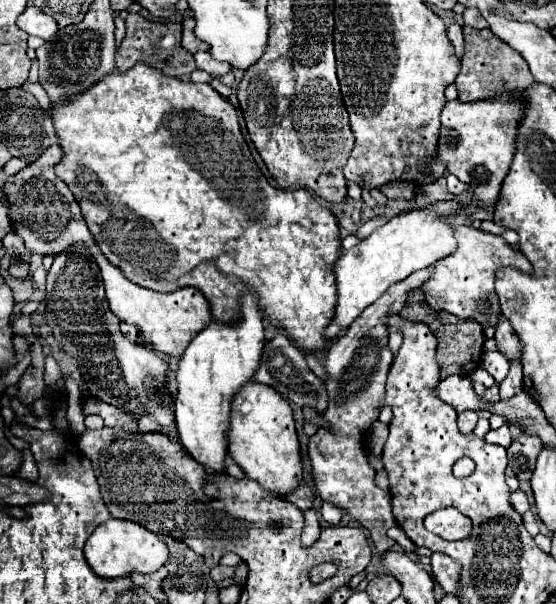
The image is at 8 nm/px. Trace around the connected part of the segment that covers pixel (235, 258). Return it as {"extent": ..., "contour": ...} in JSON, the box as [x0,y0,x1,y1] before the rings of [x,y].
{"extent":[51,63,341,353],"contour":[[[139,63],[137,67],[129,69],[127,73],[115,71],[115,73],[107,75],[93,89],[71,99],[69,103],[53,105],[51,119],[55,123],[59,145],[63,147],[63,153],[65,153],[63,161],[57,165],[55,171],[67,183],[71,193],[75,195],[75,199],[83,211],[83,217],[89,225],[89,231],[91,231],[95,243],[99,245],[101,253],[107,257],[107,261],[111,261],[117,269],[121,269],[121,273],[129,281],[133,281],[145,289],[159,291],[159,293],[173,293],[181,287],[195,287],[207,297],[207,301],[211,303],[211,313],[221,323],[227,323],[227,321],[237,323],[241,319],[239,317],[241,293],[247,289],[255,289],[255,293],[259,297],[261,315],[267,317],[275,327],[285,329],[285,335],[299,351],[303,351],[303,353],[315,353],[315,351],[323,351],[323,349],[327,351],[333,345],[335,339],[325,337],[325,327],[335,317],[335,305],[337,305],[335,273],[333,273],[333,267],[335,267],[335,263],[339,259],[339,251],[341,251],[337,219],[329,209],[321,207],[309,191],[305,191],[305,189],[291,189],[291,191],[275,189],[263,177],[261,169],[257,173],[257,163],[251,157],[251,151],[239,131],[239,119],[237,119],[235,107],[227,99],[223,99],[211,85],[183,83],[183,81],[177,81],[175,77],[165,77],[157,69],[143,67],[143,63]]]}

